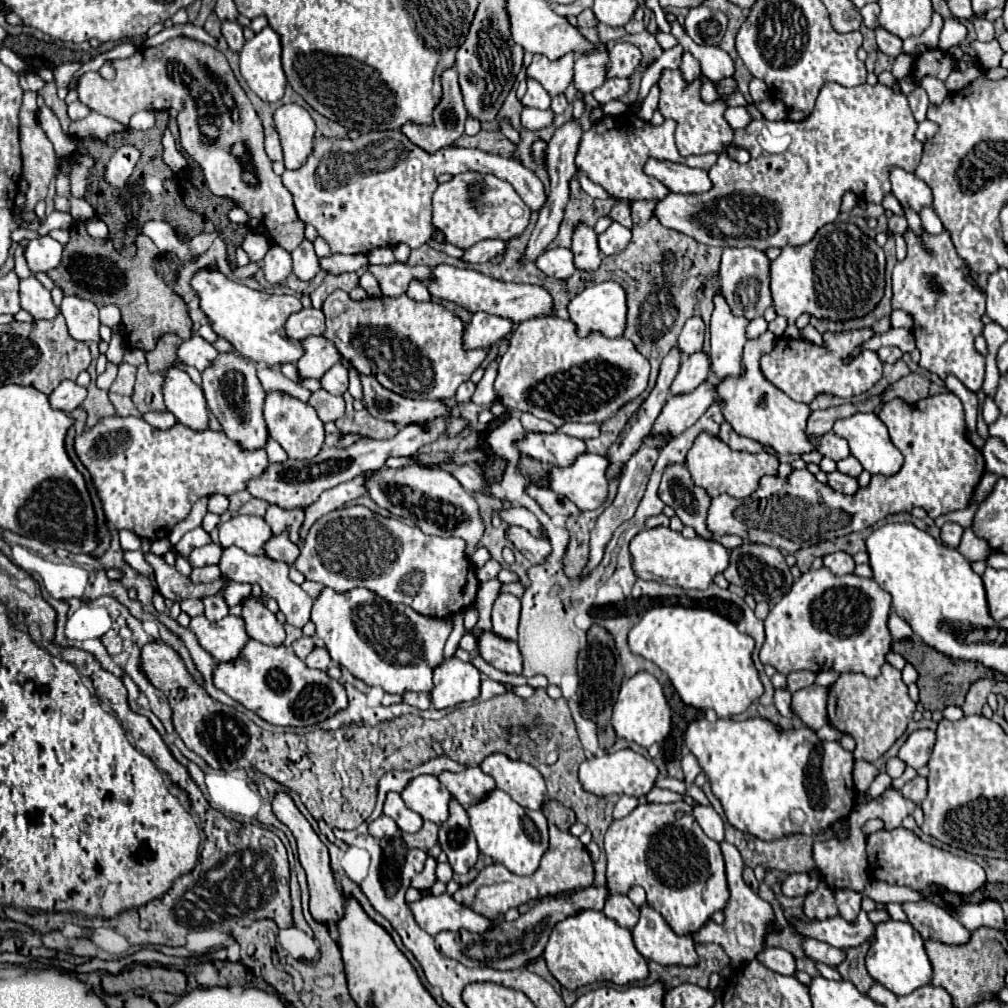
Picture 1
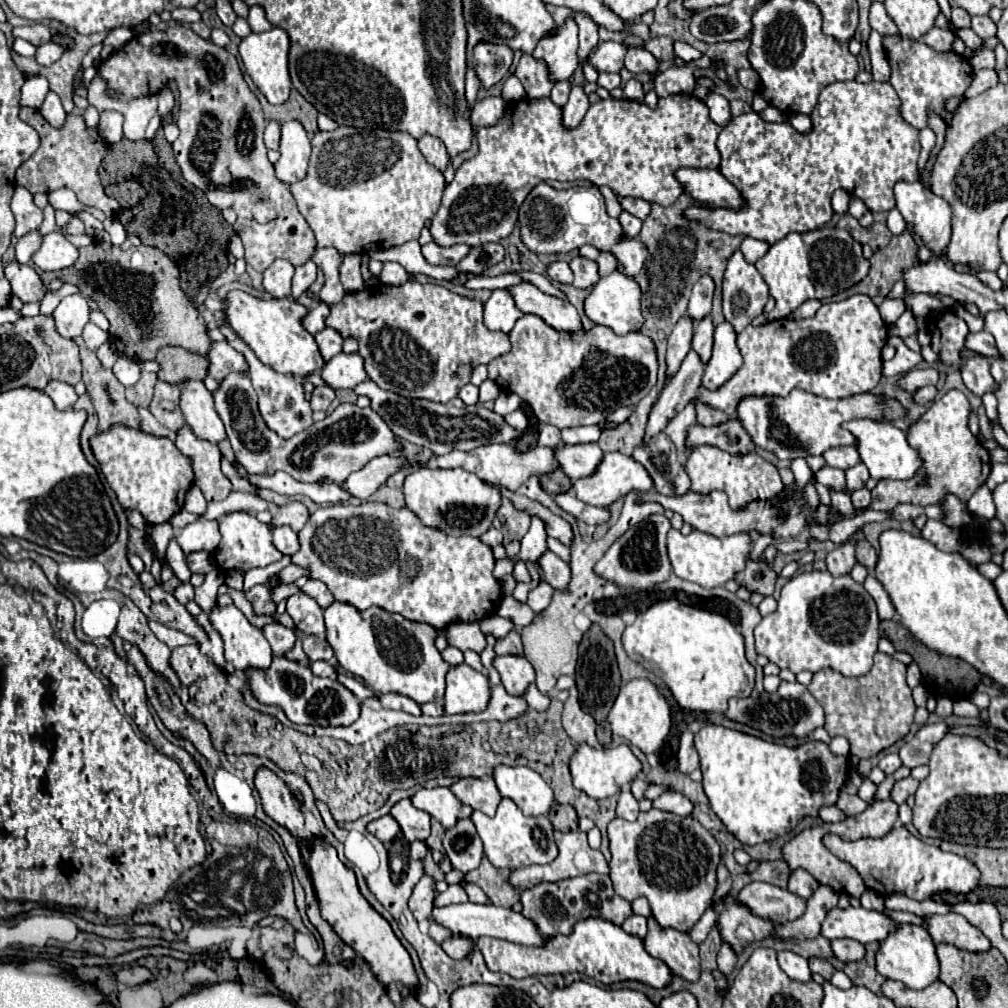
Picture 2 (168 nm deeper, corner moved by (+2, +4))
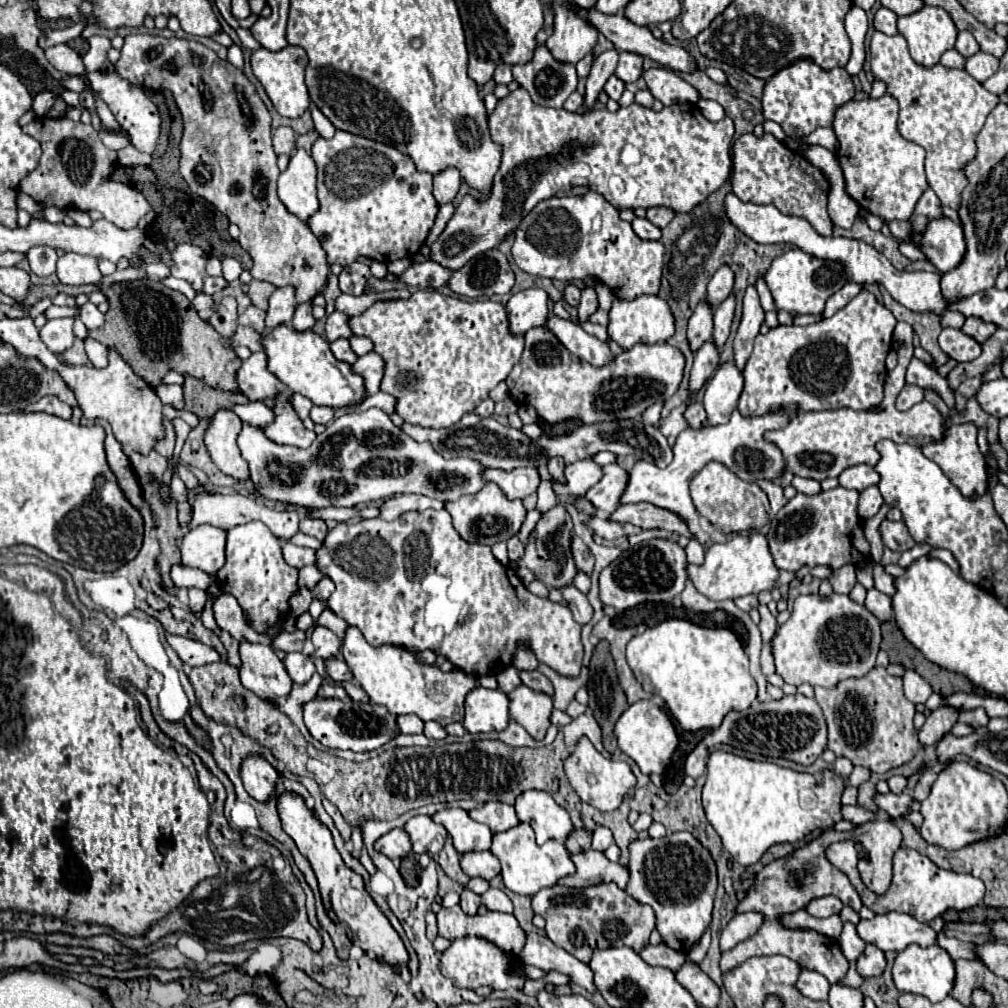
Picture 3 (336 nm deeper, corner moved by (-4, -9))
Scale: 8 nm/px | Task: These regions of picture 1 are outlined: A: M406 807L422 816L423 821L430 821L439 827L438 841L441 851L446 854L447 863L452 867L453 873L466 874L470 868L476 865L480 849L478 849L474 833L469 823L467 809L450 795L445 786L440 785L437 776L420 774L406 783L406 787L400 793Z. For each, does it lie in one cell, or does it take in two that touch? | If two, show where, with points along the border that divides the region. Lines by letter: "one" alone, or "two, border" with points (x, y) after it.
A: two, border (452, 798), (448, 801), (448, 814), (439, 827)

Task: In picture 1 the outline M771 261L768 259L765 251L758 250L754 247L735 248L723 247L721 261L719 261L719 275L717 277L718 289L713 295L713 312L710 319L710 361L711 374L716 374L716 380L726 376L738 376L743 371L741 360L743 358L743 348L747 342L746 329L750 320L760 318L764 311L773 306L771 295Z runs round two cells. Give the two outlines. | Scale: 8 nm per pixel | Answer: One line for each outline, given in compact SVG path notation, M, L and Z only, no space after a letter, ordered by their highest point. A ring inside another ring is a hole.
M723 247L719 261L717 286L726 297L730 309L735 316L743 316L754 320L764 315L764 311L773 306L771 295L771 261L765 251L754 247L735 248Z
M720 288L715 291L712 302L713 312L709 322L711 374L716 374L716 380L738 376L743 371L741 360L750 320L732 313Z

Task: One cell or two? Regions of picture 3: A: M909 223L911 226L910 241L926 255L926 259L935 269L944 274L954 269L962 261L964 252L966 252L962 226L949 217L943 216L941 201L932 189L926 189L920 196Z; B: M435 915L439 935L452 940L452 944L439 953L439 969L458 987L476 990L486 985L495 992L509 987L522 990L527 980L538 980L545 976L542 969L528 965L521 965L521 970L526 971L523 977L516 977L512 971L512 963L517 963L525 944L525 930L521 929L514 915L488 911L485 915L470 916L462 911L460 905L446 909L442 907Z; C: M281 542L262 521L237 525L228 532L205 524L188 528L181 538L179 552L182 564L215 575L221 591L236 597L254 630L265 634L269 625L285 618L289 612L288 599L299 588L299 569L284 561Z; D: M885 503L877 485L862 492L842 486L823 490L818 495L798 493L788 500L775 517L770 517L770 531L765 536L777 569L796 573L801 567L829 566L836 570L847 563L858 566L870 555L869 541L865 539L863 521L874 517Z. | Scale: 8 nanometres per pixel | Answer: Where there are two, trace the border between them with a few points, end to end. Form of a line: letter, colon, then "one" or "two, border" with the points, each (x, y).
A: two, border (942, 216), (932, 219), (922, 230), (911, 233)
B: two, border (452, 940), (468, 935), (484, 937), (510, 953), (516, 959)
C: two, border (227, 532), (224, 545), (225, 561), (215, 573), (215, 576)
D: two, border (859, 492), (856, 511), (863, 520)

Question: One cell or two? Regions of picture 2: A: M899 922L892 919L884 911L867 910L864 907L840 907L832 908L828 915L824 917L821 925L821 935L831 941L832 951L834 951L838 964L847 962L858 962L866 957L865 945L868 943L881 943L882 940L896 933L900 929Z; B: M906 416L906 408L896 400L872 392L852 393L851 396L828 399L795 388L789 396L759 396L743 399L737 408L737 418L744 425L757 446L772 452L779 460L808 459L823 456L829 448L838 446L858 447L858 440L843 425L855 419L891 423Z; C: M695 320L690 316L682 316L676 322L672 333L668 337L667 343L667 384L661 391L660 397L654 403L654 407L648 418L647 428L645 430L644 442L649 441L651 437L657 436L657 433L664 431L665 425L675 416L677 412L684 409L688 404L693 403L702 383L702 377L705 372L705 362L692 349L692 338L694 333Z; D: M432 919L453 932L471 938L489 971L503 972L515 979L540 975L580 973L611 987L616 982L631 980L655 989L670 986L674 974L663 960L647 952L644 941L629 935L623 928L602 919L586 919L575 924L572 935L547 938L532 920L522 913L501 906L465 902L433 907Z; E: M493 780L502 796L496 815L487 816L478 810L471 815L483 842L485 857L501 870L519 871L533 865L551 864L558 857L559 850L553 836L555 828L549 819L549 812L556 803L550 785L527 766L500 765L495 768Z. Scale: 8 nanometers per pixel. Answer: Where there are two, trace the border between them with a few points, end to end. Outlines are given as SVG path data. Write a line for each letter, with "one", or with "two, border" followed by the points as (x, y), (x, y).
A: two, border (831, 941), (837, 938), (852, 938), (858, 939), (864, 945)
B: one
C: two, border (691, 348), (676, 371), (668, 378)
D: two, border (549, 939), (540, 946), (513, 943), (507, 939), (490, 935), (480, 935), (475, 941)
E: two, border (502, 797), (509, 797), (525, 815), (548, 815)

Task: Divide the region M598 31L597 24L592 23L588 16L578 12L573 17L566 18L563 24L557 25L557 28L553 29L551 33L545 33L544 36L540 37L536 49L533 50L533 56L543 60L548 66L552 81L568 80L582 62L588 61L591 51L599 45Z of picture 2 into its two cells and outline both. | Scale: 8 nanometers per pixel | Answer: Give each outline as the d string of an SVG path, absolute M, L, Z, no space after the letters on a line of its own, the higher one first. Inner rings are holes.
M581 12L573 15L573 17L579 29L579 47L577 50L577 55L580 59L580 63L587 62L591 51L599 45L599 26L592 23L592 20L589 19L588 16L581 15Z
M574 17L566 18L551 33L540 37L533 56L543 60L548 66L551 80L568 80L581 65L577 55L579 47L579 29Z

